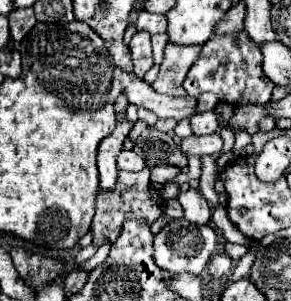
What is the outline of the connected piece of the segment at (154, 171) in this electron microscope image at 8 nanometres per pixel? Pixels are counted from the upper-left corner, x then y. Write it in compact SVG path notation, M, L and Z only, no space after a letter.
M158 165L151 169L150 180L152 184L164 185L166 181L173 179L181 172L181 169L171 165Z

